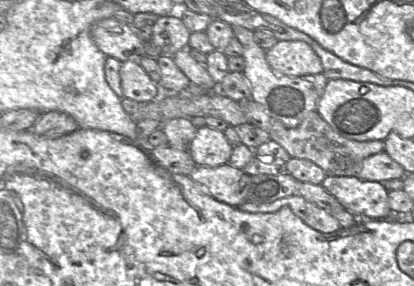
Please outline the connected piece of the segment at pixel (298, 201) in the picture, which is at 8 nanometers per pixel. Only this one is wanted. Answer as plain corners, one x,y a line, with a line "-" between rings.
298,194
280,198
267,204
244,202
237,207
249,213
270,213
288,208
308,226
320,232
332,233
341,228
331,213

